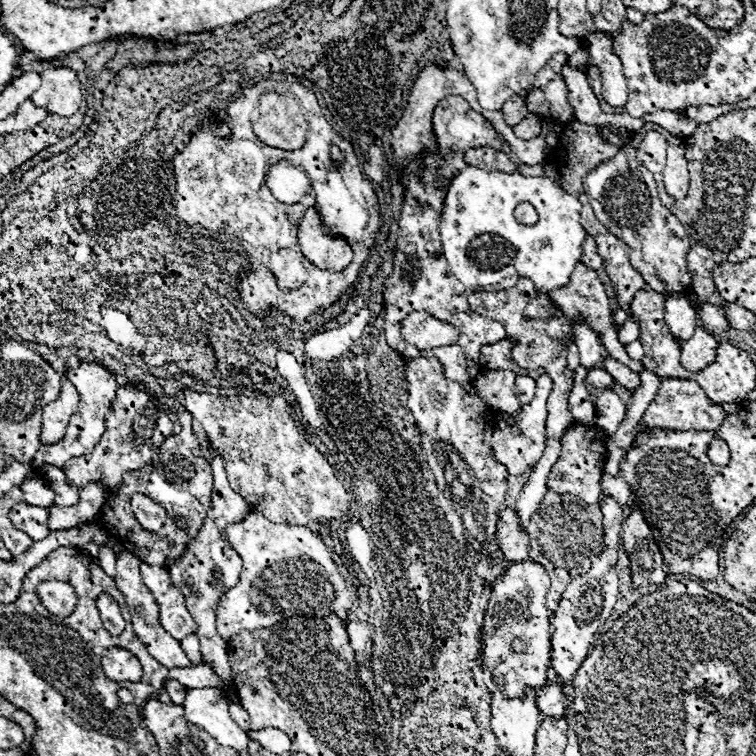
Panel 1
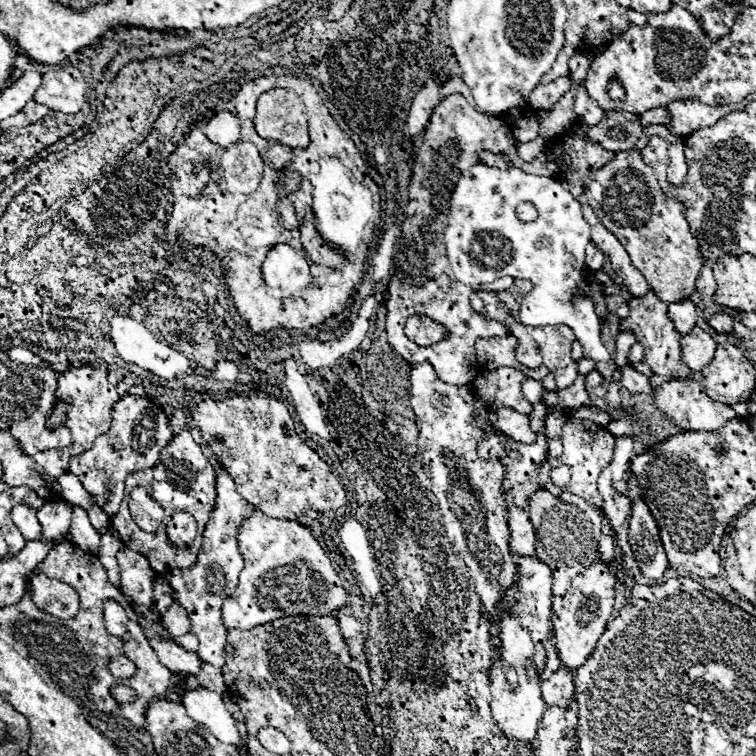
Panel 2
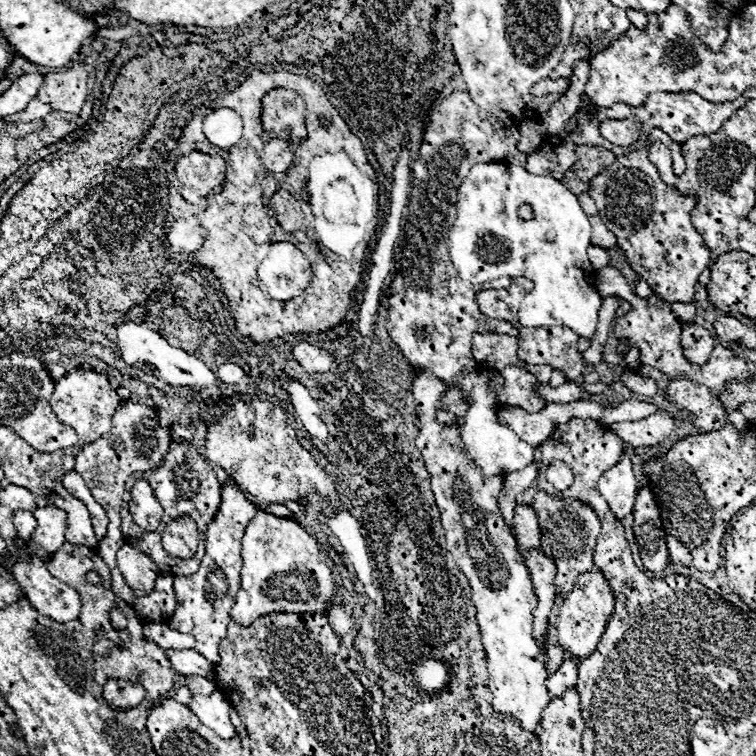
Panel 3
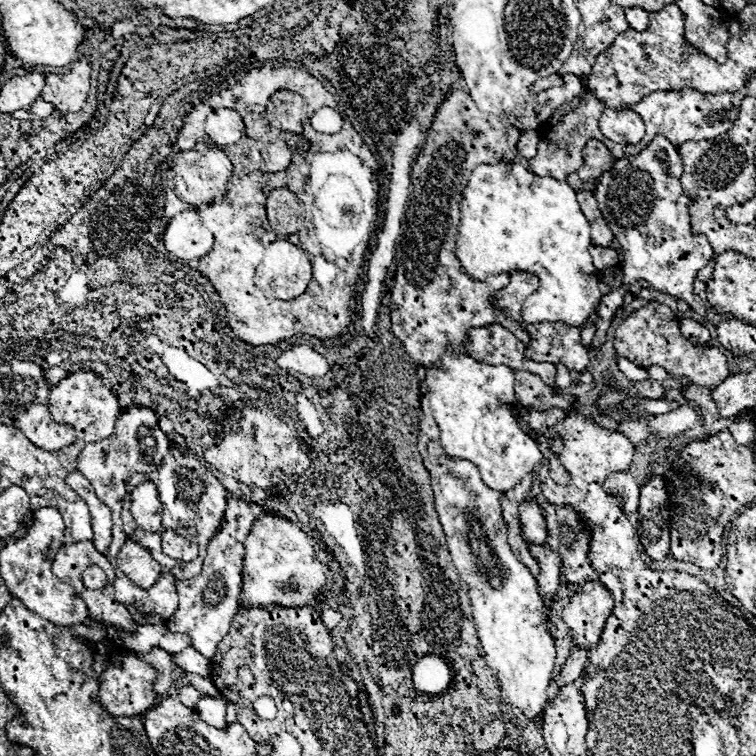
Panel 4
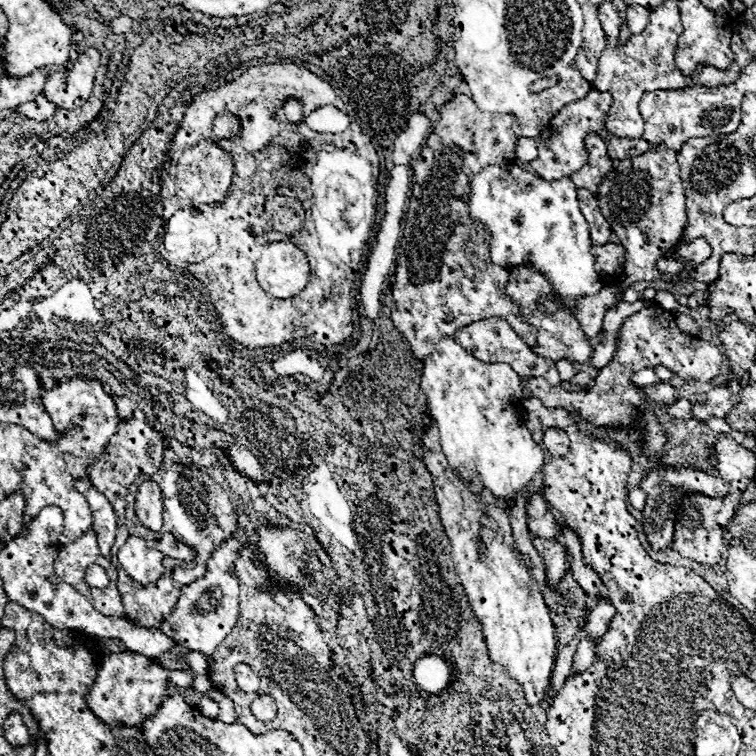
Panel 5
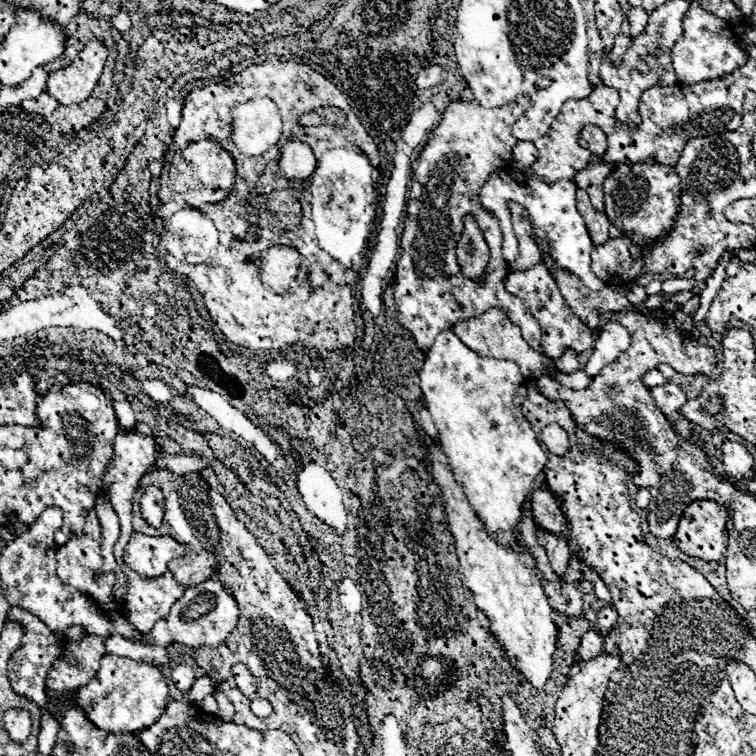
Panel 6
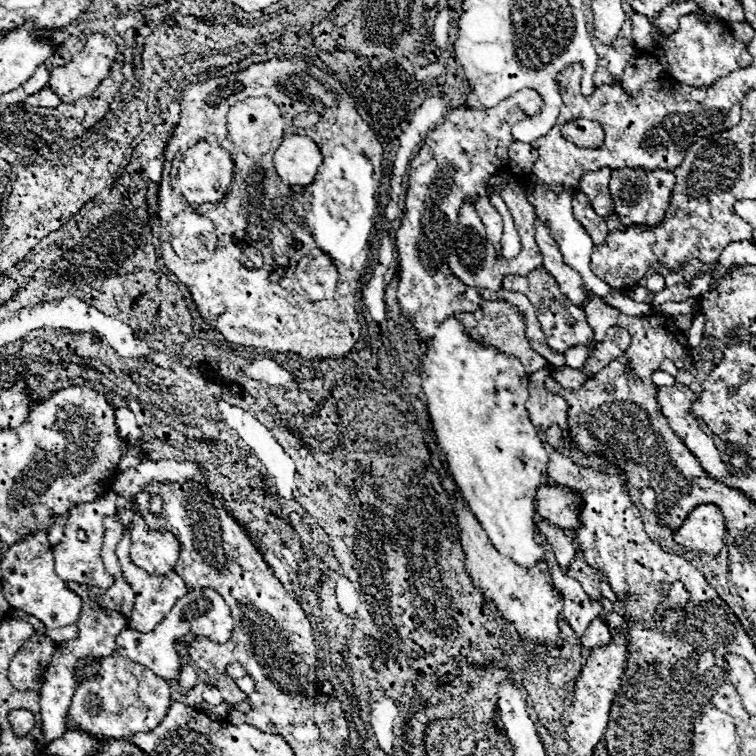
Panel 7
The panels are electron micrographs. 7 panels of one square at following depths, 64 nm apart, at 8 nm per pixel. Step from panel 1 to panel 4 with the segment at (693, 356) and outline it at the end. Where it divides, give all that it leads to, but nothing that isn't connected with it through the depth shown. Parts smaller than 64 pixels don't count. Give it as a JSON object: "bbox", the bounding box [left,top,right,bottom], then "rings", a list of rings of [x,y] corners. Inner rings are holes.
{"bbox":[680,318,712,346],"rings":[[[682,318],[682,320],[680,320],[680,330],[682,330],[682,336],[684,336],[686,340],[690,340],[690,342],[706,344],[706,346],[712,344],[710,332],[708,332],[702,324],[698,324],[696,320],[692,320],[692,318]]]}

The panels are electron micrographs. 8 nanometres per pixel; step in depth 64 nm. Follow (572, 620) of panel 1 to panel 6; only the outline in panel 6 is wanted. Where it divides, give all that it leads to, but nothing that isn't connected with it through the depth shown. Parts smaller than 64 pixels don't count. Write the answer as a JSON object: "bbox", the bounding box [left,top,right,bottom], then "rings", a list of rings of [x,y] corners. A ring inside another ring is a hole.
{"bbox":[594,606,618,634],"rings":[[[604,606],[604,608],[600,608],[600,610],[596,612],[596,624],[594,624],[594,630],[602,632],[602,634],[610,632],[610,628],[612,628],[614,622],[616,622],[616,618],[618,618],[618,614],[616,614],[614,606]]]}

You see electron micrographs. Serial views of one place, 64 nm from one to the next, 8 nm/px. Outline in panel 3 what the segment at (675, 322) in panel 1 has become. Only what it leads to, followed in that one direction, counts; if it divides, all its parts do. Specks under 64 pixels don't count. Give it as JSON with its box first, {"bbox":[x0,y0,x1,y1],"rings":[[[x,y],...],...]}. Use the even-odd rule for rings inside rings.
{"bbox":[671,302,696,324],"rings":[[[676,302],[671,304],[671,310],[680,324],[692,324],[696,316],[696,307],[693,302]]]}

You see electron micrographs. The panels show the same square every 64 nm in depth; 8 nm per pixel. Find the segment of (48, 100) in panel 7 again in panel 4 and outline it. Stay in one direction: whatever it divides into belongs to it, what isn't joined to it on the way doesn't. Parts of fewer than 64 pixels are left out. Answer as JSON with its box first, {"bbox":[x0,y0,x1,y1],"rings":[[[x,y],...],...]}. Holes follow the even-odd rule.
{"bbox":[12,98,54,120],"rings":[[[36,98],[30,106],[26,106],[22,110],[16,110],[12,116],[18,118],[18,120],[44,120],[52,112],[54,112],[54,106],[50,106],[42,98]]]}

